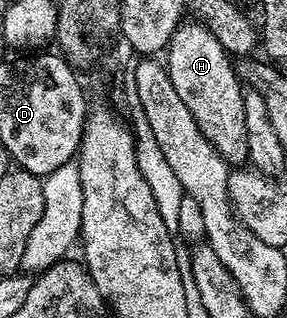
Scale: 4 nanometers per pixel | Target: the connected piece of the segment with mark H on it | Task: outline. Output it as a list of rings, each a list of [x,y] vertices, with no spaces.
[[[197,23],[179,24],[172,35],[170,44],[164,53],[164,64],[168,75],[172,79],[172,87],[176,87],[176,95],[184,102],[184,107],[192,111],[192,119],[196,119],[196,127],[216,147],[218,154],[226,160],[231,167],[242,167],[247,164],[249,155],[248,132],[245,126],[244,115],[244,86],[238,79],[238,70],[226,48],[212,35],[212,31],[204,25]]]

